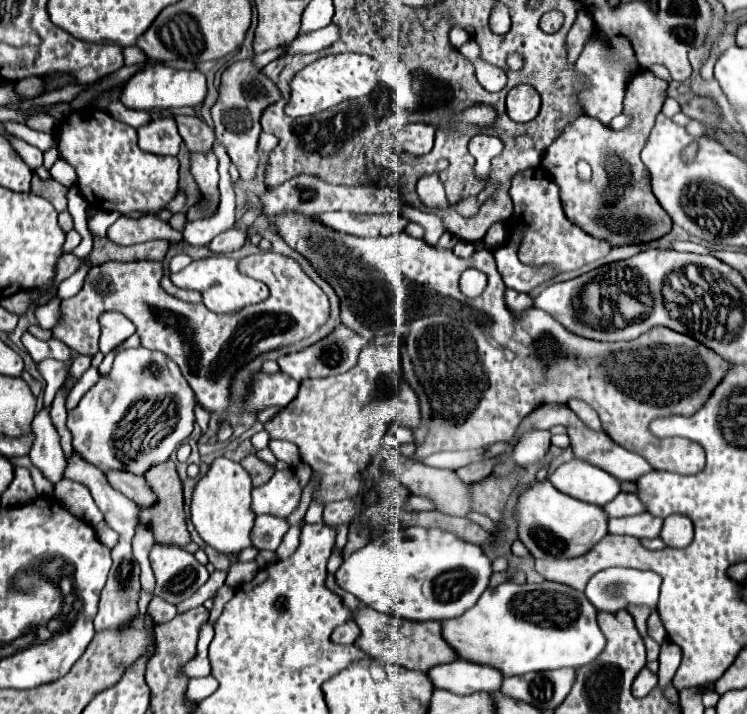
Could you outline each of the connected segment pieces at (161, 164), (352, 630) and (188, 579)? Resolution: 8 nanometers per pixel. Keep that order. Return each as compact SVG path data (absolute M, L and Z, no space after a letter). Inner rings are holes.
M90 106L74 112L58 130L58 152L74 166L78 190L90 208L116 210L128 214L134 210L156 214L164 208L178 190L178 158L156 156L138 148L136 130L114 120L102 108Z
M350 620L333 631L331 640L336 644L351 644L356 640L359 634L360 629L358 625Z
M160 544L150 552L150 566L156 578L154 596L160 596L170 604L180 604L190 598L210 576L204 564L196 562L190 552Z

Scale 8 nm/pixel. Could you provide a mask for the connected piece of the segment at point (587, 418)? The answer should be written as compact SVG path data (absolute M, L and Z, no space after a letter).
M568 402L568 406L578 414L578 418L592 430L602 430L602 424L600 424L600 418L596 414L596 410L592 406L588 406L586 402Z

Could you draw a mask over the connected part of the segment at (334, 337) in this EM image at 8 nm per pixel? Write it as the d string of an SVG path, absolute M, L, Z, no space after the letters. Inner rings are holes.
M340 324L338 328L334 328L326 338L318 340L316 344L294 352L294 354L284 354L278 358L280 370L284 370L286 374L290 374L292 378L296 378L298 382L306 380L306 378L324 378L324 376L334 376L334 374L342 374L348 372L356 360L360 350L366 346L366 340L362 336L358 336L356 332L352 332L348 326Z

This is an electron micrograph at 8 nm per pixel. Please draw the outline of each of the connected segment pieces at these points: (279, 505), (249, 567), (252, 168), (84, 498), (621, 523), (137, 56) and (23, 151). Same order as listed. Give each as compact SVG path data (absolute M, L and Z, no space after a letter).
M276 470L268 484L252 490L252 512L288 516L298 506L300 486L292 470Z
M252 560L252 562L239 562L233 564L229 568L225 583L230 587L236 588L252 580L252 578L256 575L256 572L258 572L258 568L256 568L254 560Z
M252 58L238 60L230 64L224 74L222 74L222 84L220 84L220 98L212 108L212 118L214 118L214 134L216 140L226 148L228 156L240 170L240 178L250 182L256 176L258 168L258 136L262 132L260 118L262 112L270 106L274 106L282 98L280 88L264 76L262 68L254 66Z
M60 480L54 486L54 498L74 516L86 520L88 524L96 526L102 520L102 514L98 510L98 506L94 504L94 498L90 494L90 490L82 484L76 484L72 480Z
M636 514L628 518L610 518L608 520L608 534L624 534L634 538L658 538L662 530L662 518L652 514Z
M128 46L128 48L124 48L122 50L122 54L124 54L124 60L126 60L126 64L128 66L132 66L132 64L138 64L138 62L144 62L146 60L146 56L140 52L140 48L136 48L136 46Z
M6 136L10 142L12 142L12 146L16 148L16 152L20 154L20 158L30 166L30 170L36 170L36 168L40 168L42 166L42 152L38 150L38 148L34 148L34 146L30 146L30 144L26 144L24 140L20 140L20 138L16 138L16 136Z

